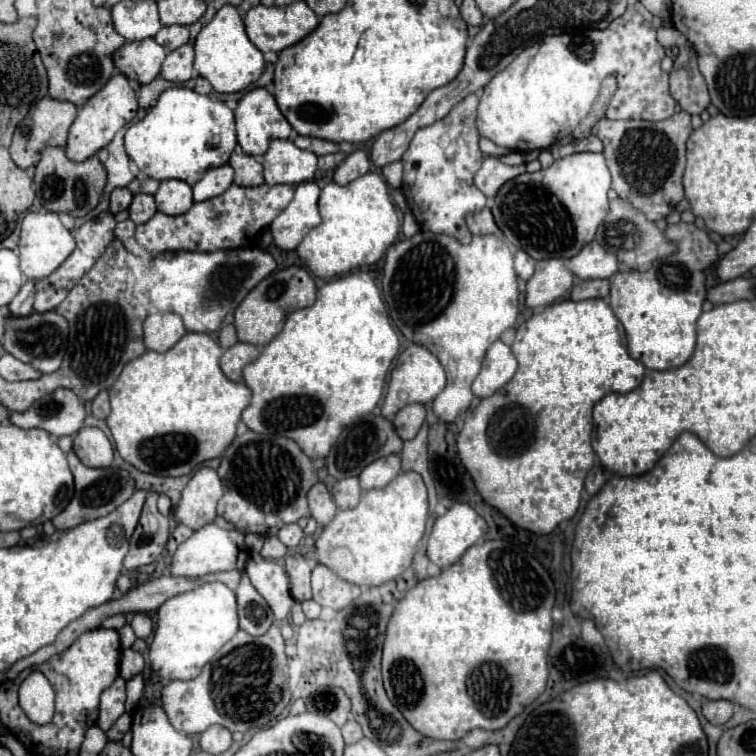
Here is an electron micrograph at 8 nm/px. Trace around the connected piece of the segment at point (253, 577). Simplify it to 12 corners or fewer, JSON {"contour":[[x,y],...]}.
{"contour":[[252,553],[246,573],[284,621],[294,599],[284,567]]}

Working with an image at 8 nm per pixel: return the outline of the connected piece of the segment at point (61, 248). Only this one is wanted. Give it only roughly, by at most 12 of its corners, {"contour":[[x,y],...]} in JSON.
{"contour":[[50,211],[28,213],[20,269],[38,281],[74,251],[72,233]]}

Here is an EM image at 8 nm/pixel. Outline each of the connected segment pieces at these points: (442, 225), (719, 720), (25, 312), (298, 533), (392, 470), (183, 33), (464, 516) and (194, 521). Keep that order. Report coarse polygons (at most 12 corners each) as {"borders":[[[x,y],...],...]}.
{"borders":[[[478,97],[422,127],[402,155],[402,193],[424,231],[470,241],[486,207]],[[704,701],[702,715],[712,725],[732,717],[730,701]],[[34,281],[22,285],[8,305],[10,317],[34,311]],[[290,523],[278,531],[290,549],[296,547],[304,533],[298,523]],[[400,457],[372,461],[360,473],[362,489],[386,487],[400,473]],[[162,27],[156,43],[166,51],[174,51],[188,41],[188,27]],[[466,503],[434,521],[428,559],[456,563],[484,537],[486,521]],[[200,467],[182,491],[174,517],[204,527],[216,517],[224,485]]]}

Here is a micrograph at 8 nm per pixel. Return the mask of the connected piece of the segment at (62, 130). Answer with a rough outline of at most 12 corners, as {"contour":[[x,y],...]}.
{"contour":[[40,99],[16,127],[10,155],[34,167],[42,147],[64,147],[78,109]]}

